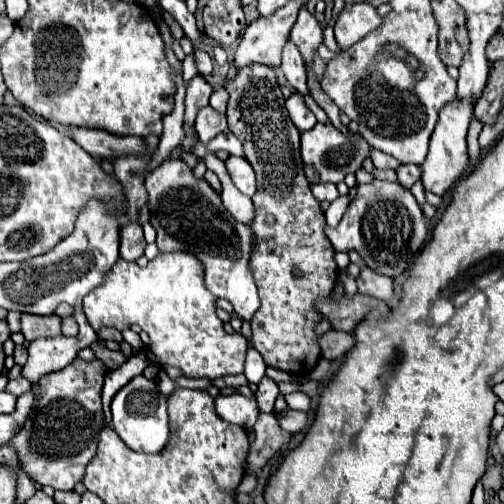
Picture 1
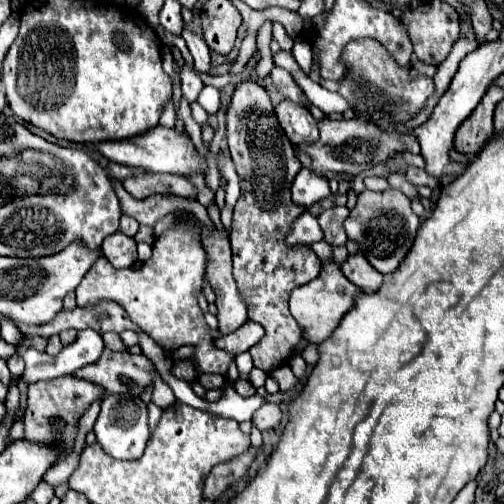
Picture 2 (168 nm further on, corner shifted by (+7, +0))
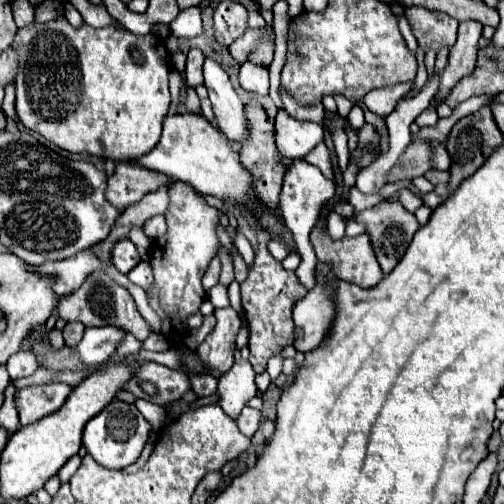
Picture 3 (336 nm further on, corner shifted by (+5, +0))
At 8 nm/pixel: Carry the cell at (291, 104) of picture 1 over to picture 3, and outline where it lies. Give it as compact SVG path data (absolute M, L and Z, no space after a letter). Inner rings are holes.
M280 110L276 116L276 148L284 158L298 160L304 158L320 140L324 138L324 128L316 122L300 122Z

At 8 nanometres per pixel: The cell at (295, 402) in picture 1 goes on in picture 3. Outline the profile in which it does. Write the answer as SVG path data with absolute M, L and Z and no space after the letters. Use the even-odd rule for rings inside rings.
M276 354L268 360L266 372L274 381L282 372L283 357L281 354Z

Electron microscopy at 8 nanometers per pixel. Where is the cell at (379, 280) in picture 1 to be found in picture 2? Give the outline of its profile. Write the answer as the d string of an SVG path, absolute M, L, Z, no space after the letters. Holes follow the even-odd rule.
M360 252L348 256L348 260L342 264L342 272L352 284L362 288L366 294L374 294L382 286L382 274L374 270Z

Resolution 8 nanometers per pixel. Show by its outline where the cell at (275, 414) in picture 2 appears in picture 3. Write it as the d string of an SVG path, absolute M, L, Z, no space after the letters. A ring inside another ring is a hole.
M246 406L246 408L240 412L240 416L236 418L236 424L238 424L240 432L242 432L244 436L252 438L252 436L254 436L254 432L258 430L260 416L262 416L262 414L260 414L260 410L254 410L254 408Z

